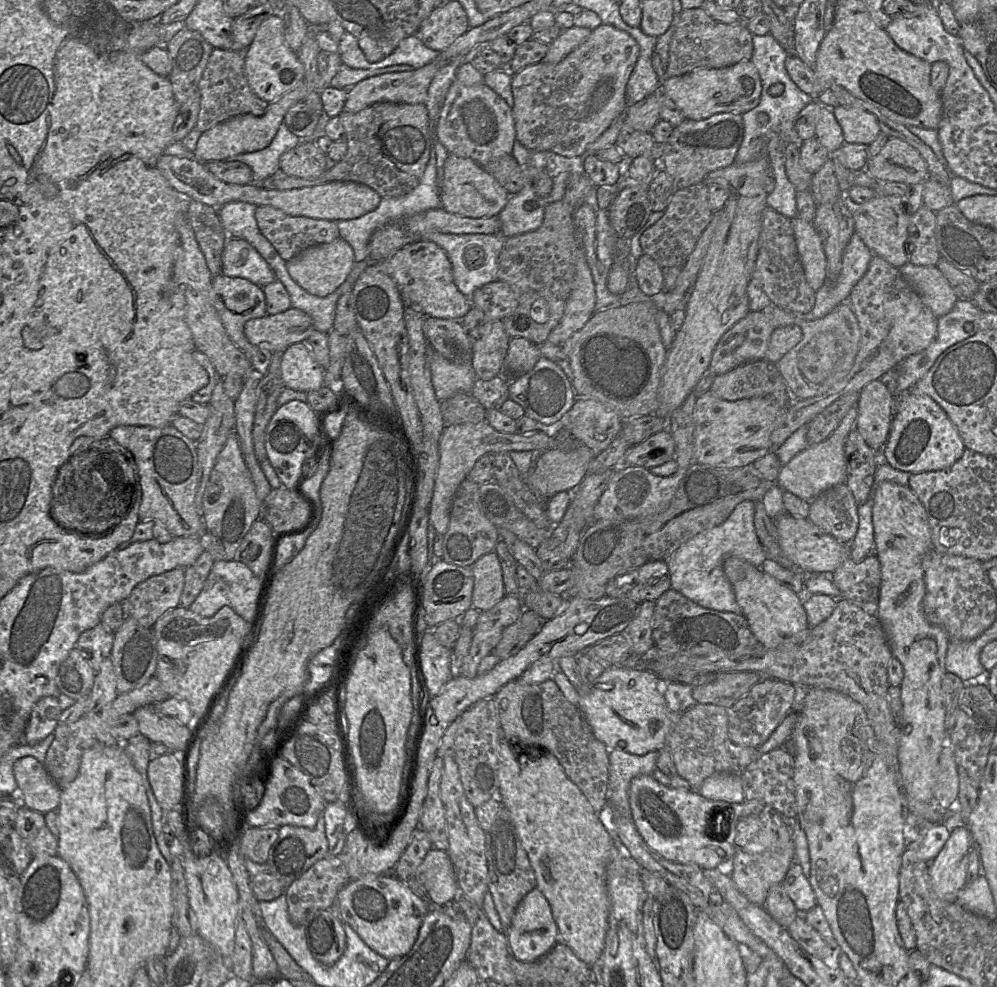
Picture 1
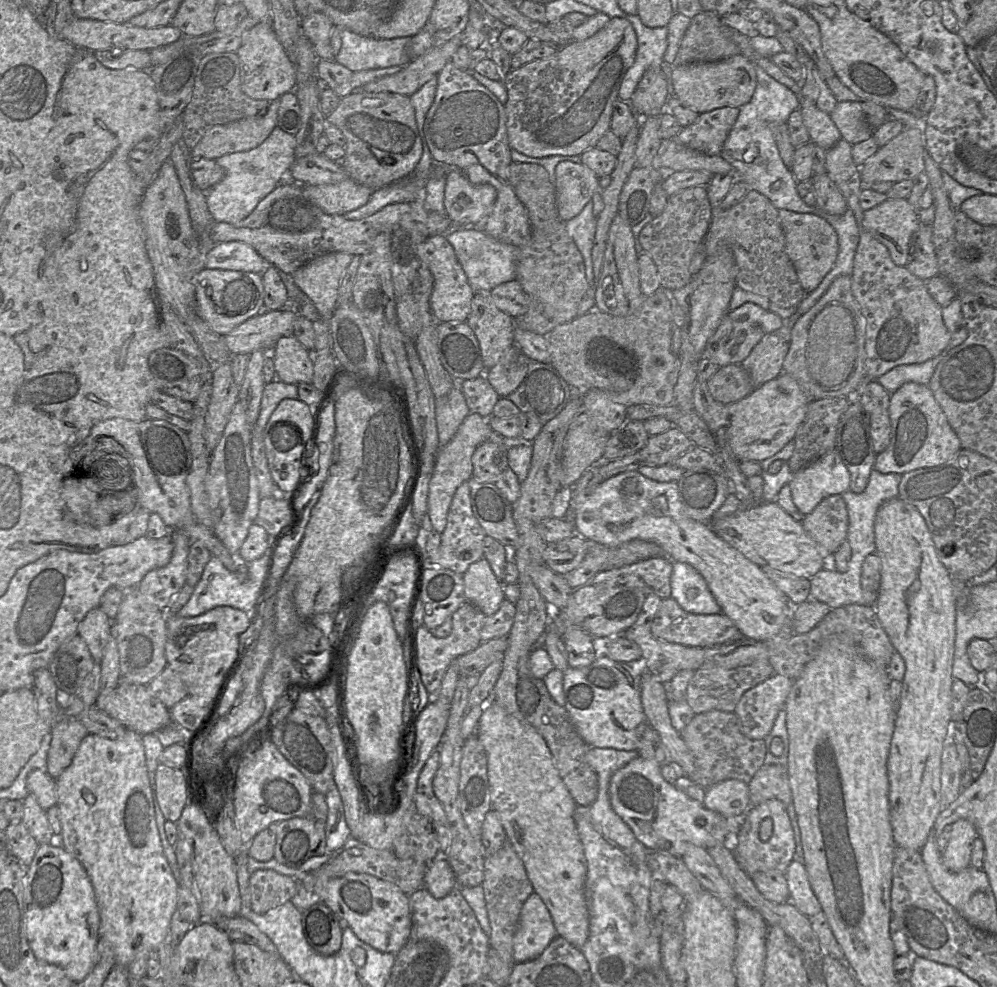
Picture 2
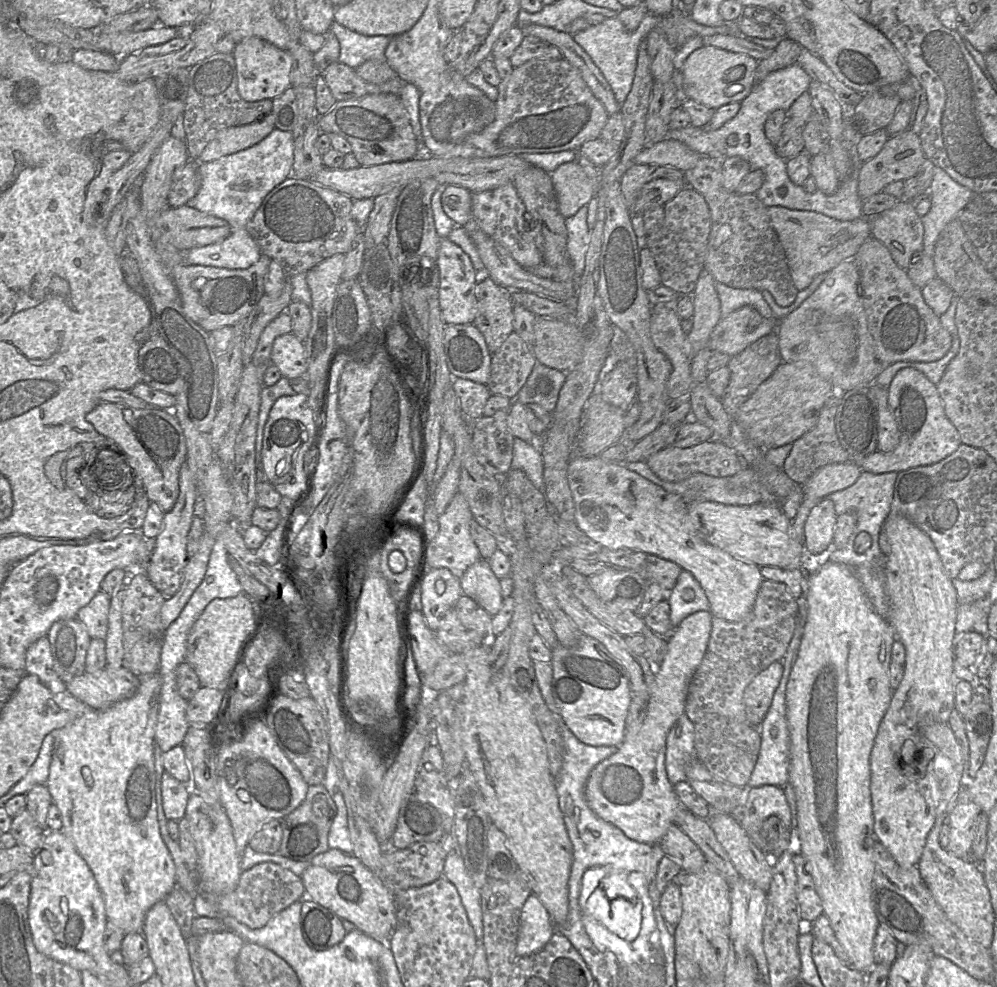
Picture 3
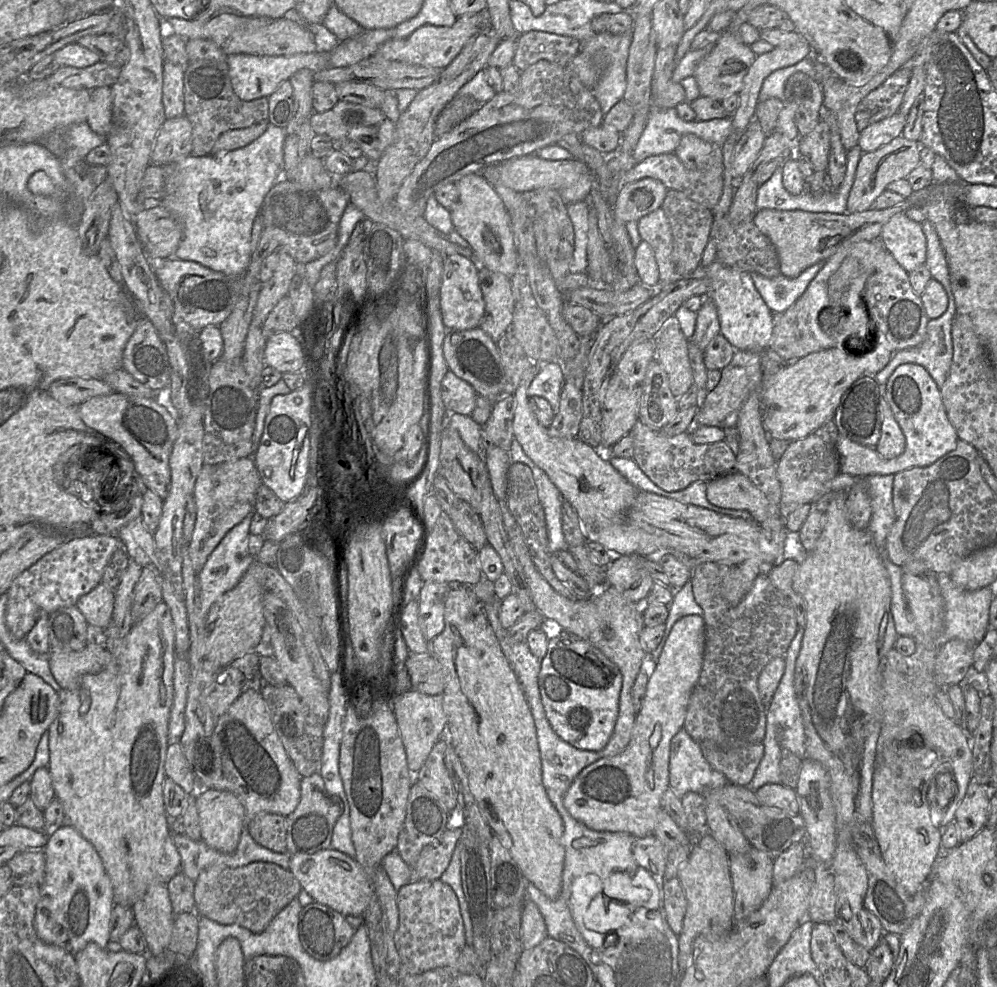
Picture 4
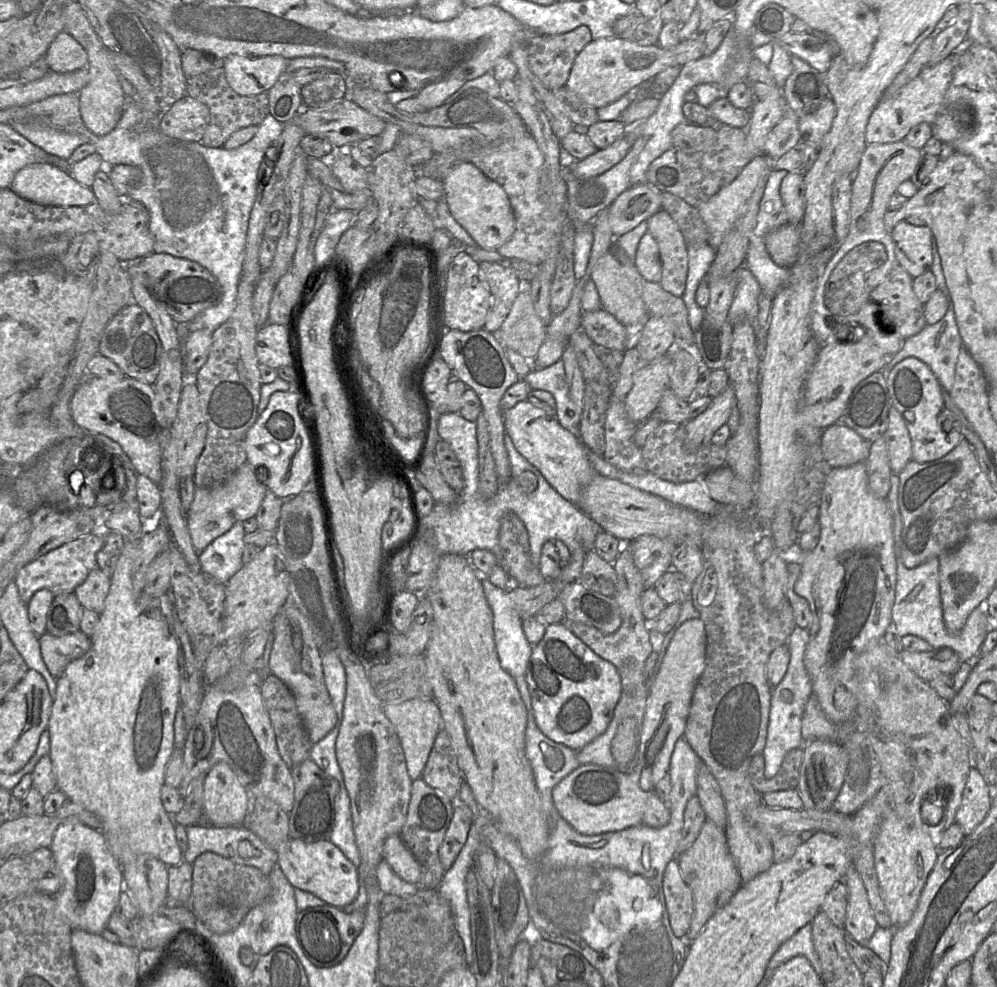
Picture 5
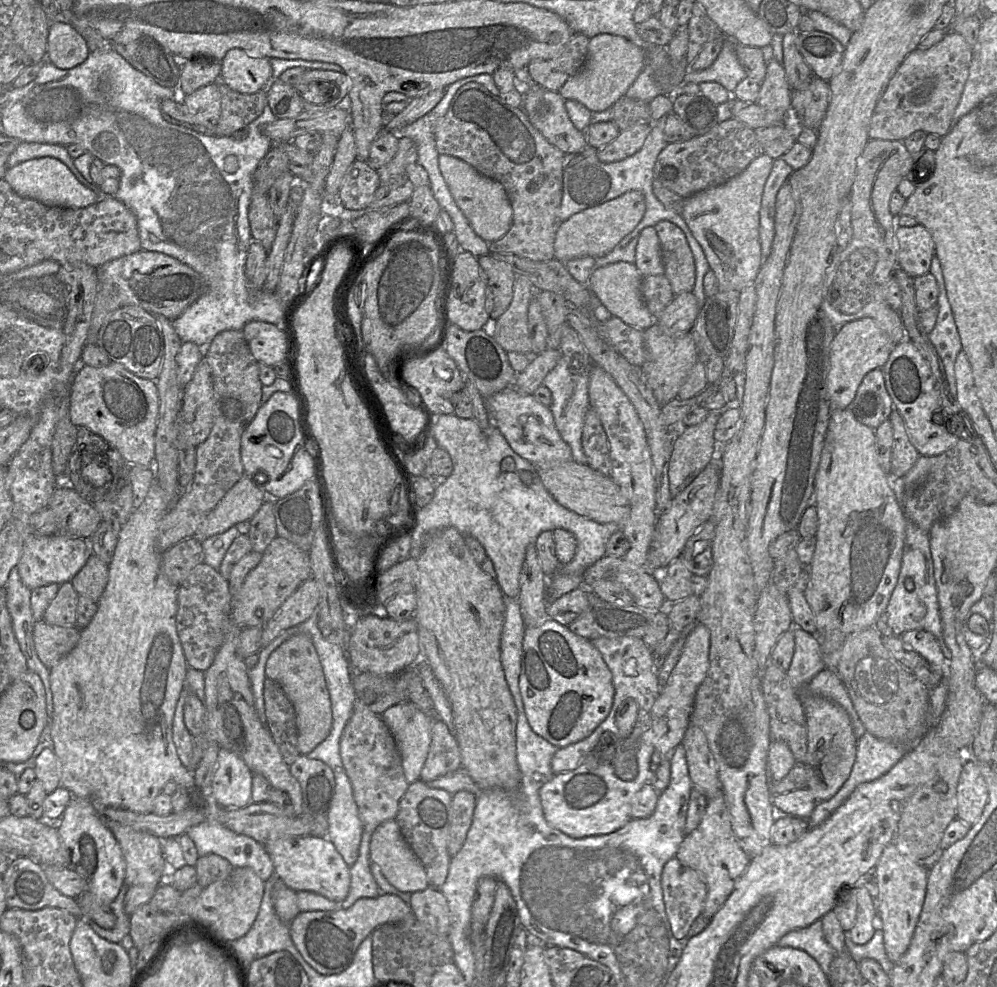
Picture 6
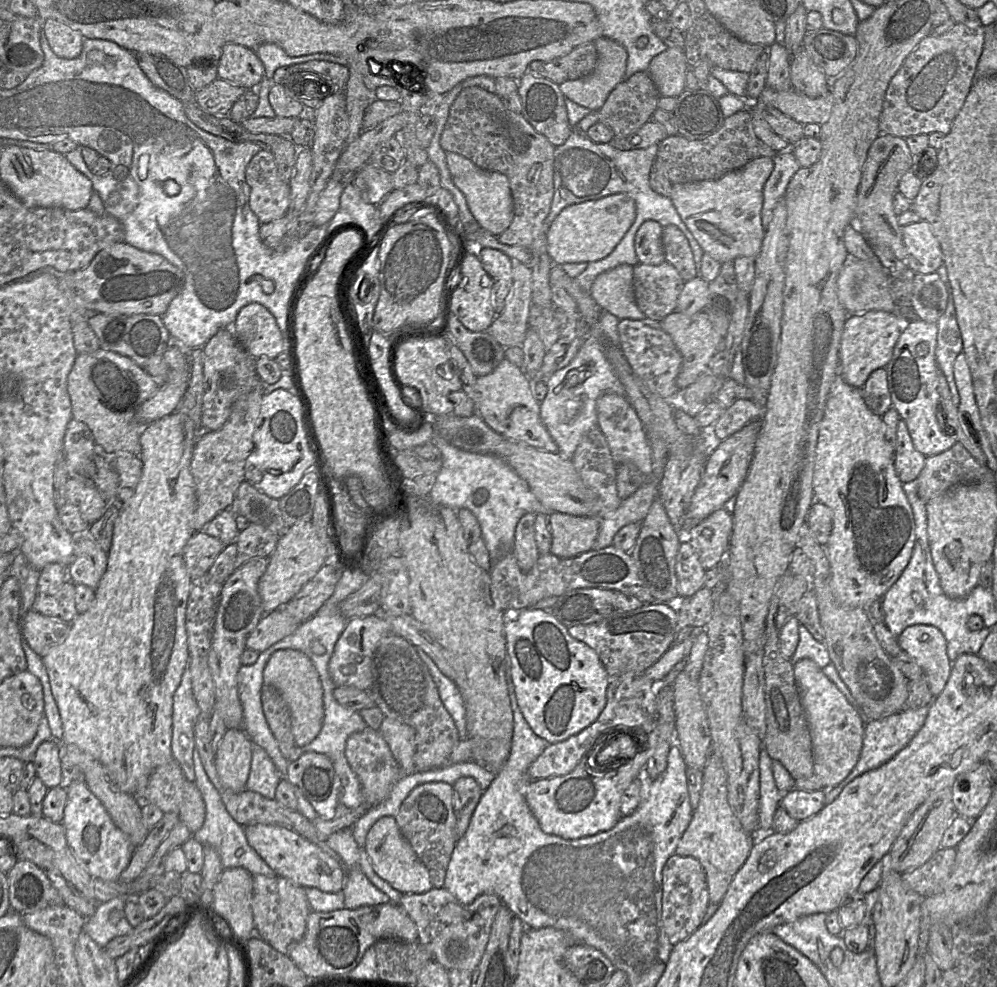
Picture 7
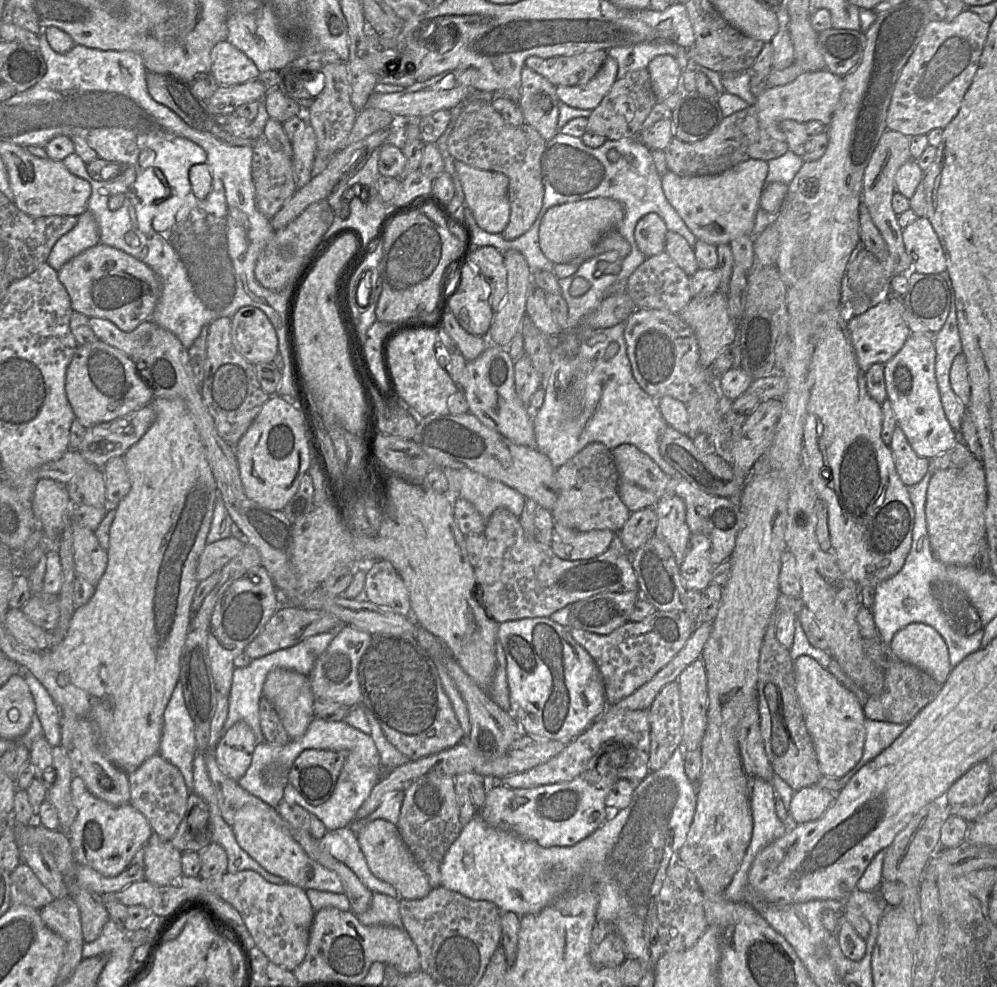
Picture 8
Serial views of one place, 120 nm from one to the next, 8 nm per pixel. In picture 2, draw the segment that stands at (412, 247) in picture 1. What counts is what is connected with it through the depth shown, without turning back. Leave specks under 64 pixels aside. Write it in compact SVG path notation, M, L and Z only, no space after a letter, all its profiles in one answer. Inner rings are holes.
M446 234L426 238L417 248L421 263L425 264L434 278L430 295L430 308L437 322L466 322L470 312L474 291L468 283L466 274L458 262L453 247Z

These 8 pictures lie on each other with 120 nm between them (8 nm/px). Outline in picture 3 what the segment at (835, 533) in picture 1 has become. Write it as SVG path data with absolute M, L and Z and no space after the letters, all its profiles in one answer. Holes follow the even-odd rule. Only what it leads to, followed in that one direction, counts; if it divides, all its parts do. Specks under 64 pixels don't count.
M825 498L810 512L804 528L804 546L808 554L828 554L833 548L838 515L832 500Z

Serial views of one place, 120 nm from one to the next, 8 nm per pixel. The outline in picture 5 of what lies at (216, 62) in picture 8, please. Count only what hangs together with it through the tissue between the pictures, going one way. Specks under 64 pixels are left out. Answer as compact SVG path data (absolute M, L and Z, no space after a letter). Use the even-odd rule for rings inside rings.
M230 54L224 58L223 69L229 86L240 96L266 93L286 72L289 60L270 55L248 57Z

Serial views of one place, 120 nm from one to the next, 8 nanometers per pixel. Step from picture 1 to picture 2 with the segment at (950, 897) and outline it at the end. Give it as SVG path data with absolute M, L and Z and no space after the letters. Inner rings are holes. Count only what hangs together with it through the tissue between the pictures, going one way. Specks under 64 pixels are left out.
M968 820L955 821L951 825L948 844L942 852L944 866L952 872L959 872L971 866L972 846L977 837L975 827Z

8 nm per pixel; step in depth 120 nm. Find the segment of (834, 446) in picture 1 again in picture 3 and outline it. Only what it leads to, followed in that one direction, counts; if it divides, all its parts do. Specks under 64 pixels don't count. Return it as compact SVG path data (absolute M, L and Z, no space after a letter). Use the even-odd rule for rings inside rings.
M853 462L833 463L819 468L802 485L803 500L792 520L792 534L804 544L804 528L811 510L828 495L853 485L862 469Z

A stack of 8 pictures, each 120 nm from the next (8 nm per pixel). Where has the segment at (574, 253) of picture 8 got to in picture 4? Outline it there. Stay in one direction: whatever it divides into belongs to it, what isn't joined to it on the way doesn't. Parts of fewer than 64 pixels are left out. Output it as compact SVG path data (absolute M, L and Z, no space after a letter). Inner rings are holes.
M644 178L622 185L613 207L613 220L638 221L662 207L669 189L657 179Z

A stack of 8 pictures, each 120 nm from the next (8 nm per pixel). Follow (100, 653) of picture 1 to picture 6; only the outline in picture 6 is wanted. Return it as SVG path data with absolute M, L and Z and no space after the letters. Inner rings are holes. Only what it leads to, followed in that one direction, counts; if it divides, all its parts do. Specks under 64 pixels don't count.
M92 553L71 583L78 595L97 602L106 588L108 576L108 565Z

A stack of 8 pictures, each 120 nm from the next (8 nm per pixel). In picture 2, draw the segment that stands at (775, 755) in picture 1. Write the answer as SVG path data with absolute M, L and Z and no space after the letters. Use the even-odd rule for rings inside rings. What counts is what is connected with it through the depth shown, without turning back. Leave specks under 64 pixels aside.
M763 764L748 784L751 805L776 799L785 806L792 803L787 766Z

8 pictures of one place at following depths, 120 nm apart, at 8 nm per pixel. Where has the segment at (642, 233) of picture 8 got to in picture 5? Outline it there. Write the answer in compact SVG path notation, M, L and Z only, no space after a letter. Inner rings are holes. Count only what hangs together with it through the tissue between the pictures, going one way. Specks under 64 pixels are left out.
M648 231L639 241L633 264L645 280L660 283L662 265L659 247L656 240Z

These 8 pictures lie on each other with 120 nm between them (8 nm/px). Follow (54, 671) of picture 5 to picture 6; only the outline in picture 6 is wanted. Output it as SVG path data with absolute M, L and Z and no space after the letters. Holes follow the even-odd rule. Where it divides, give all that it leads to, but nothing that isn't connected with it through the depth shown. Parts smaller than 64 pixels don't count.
M44 619L38 620L33 628L33 641L41 662L51 669L78 643L80 629L48 624Z

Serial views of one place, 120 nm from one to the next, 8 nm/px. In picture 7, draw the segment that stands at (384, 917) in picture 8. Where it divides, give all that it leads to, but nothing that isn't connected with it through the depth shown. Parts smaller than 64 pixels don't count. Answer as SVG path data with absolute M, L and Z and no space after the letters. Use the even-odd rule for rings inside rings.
M359 868L347 869L347 878L342 892L344 908L349 910L390 902L388 896L379 891Z

